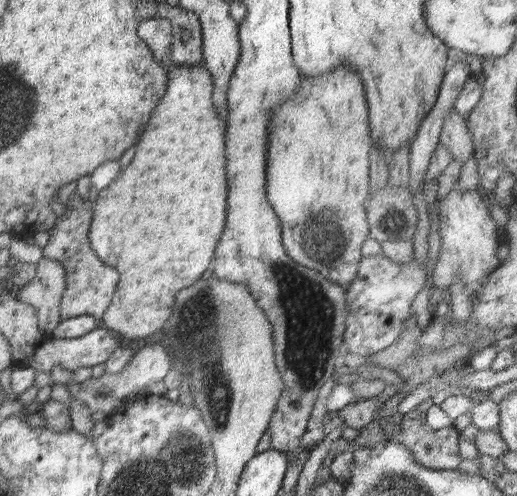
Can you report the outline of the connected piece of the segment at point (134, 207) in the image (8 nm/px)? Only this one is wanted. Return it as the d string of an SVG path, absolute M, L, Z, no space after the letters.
M149 18L140 22L137 32L143 42L147 43L147 47L151 49L153 59L157 63L163 65L165 73L167 73L166 93L161 97L157 108L153 110L153 116L147 124L147 128L143 130L137 146L135 146L135 156L131 160L131 164L105 188L98 192L98 197L93 206L93 217L89 232L89 241L92 250L103 260L103 263L110 268L117 268L121 272L121 280L117 284L115 295L113 296L111 305L107 307L105 314L101 317L100 325L110 331L115 330L125 338L145 338L151 336L153 332L161 330L165 326L165 322L169 320L171 312L173 312L173 304L175 304L175 294L179 294L181 290L189 288L195 280L199 280L199 276L209 268L209 262L213 260L213 252L215 252L215 244L221 238L221 232L225 228L225 210L227 210L227 182L225 182L225 133L226 119L219 115L217 107L213 105L213 79L207 68L201 65L177 66L171 58L171 44L176 41L176 31L171 26L168 19L165 18Z

